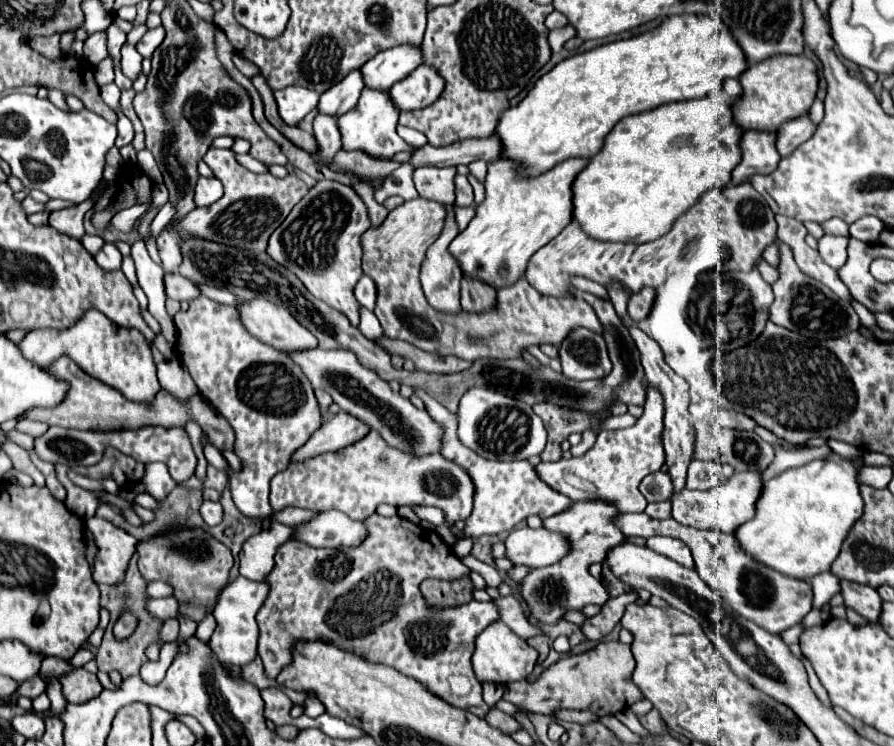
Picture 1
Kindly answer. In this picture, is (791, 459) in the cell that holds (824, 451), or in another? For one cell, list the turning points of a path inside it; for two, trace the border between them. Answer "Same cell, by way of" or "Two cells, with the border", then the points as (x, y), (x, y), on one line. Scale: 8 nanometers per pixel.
Same cell, by way of (808, 454)

